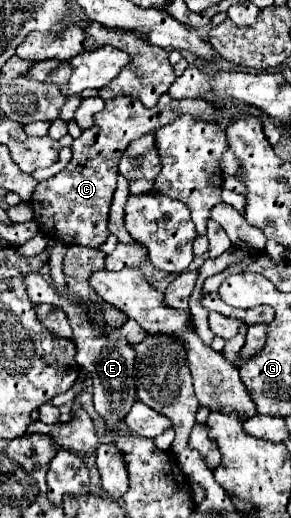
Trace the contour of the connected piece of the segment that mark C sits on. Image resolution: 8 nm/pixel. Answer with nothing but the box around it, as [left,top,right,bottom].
[31,94,225,248]

